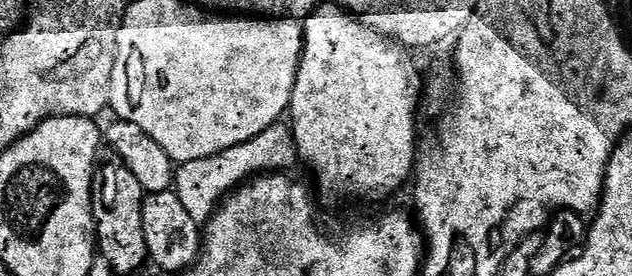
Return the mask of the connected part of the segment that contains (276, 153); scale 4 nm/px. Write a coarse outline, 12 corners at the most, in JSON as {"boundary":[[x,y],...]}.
{"boundary":[[277,123],[218,155],[183,162],[174,192],[207,223],[249,179],[292,171],[292,130]]}

